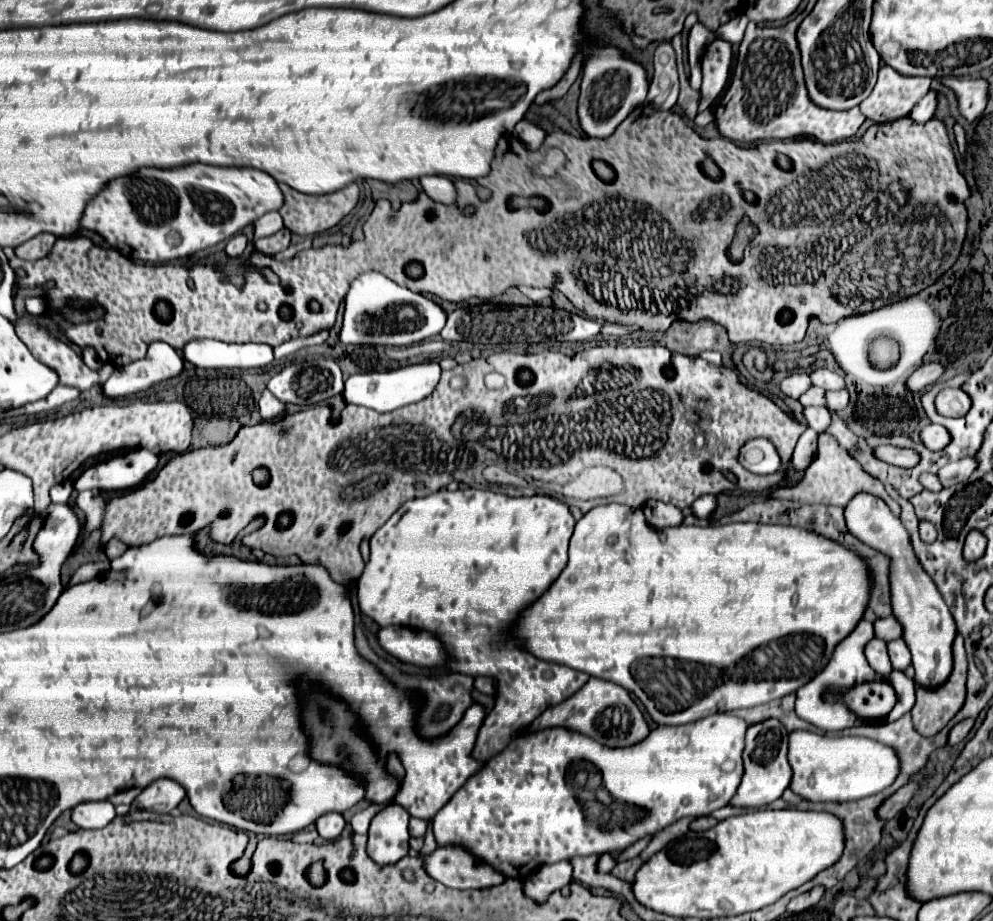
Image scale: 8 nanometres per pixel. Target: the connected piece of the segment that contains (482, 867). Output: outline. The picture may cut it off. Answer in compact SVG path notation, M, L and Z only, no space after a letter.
M448 844L438 846L430 854L414 854L422 858L424 870L430 878L436 882L458 888L458 890L472 890L472 888L492 888L500 886L506 876L492 868L488 862L480 860L472 852L468 852L464 846Z

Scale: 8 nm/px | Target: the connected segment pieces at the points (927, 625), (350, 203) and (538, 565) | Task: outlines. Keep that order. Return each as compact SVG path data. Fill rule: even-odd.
M860 492L850 500L850 504L844 510L848 530L872 546L874 550L890 556L890 582L892 582L892 608L894 616L904 628L904 642L912 652L912 666L916 668L916 684L928 690L934 690L942 686L954 668L952 658L952 642L956 638L956 622L950 614L950 608L942 600L936 584L930 580L930 576L922 570L918 564L912 548L906 528L902 526L900 518L892 514L888 504L872 494Z
M280 184L280 190L284 192L284 206L282 206L284 226L298 236L316 236L320 232L334 228L354 210L354 206L360 200L360 188L356 184L350 184L348 188L342 188L342 190L326 194L326 196L308 196L294 188L288 188L286 184Z
M474 488L456 492L440 490L400 506L370 540L370 562L358 580L360 610L380 626L408 626L432 632L450 654L446 660L448 670L474 678L490 676L496 682L496 704L486 716L474 748L474 758L480 762L498 756L516 732L532 724L546 708L576 694L590 678L586 672L564 664L538 660L512 636L522 612L530 608L566 568L568 540L574 524L568 506L550 496L510 498Z

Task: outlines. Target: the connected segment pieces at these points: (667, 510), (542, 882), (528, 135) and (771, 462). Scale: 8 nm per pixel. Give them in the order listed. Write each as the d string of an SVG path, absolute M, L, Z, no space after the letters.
M664 502L647 504L642 508L642 511L646 520L658 530L682 524L682 512L676 506L670 506L670 504L664 504Z
M568 860L546 864L524 878L524 894L536 902L544 902L554 890L572 882L572 864Z
M522 120L516 124L514 128L514 136L528 148L528 150L538 150L542 146L542 140L546 136L546 132L542 128L538 128L536 124L528 122L528 120Z
M752 440L740 450L740 464L754 474L772 474L780 468L778 452L768 440Z

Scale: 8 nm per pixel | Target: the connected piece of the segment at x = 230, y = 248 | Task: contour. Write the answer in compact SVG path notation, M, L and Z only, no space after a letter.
M238 234L232 240L228 240L226 254L228 254L228 258L240 258L244 254L244 248L246 248L246 236Z

